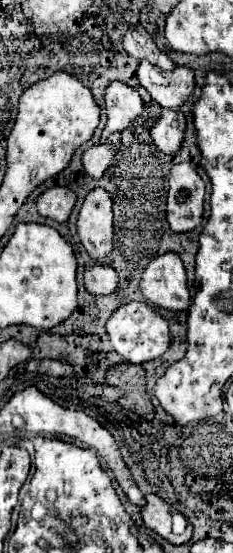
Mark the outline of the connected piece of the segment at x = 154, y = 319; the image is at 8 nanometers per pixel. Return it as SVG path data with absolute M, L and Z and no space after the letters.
M130 302L120 306L110 320L106 322L106 330L114 350L124 356L130 364L144 364L162 356L170 348L170 330L166 318L162 318L150 304L146 302Z

